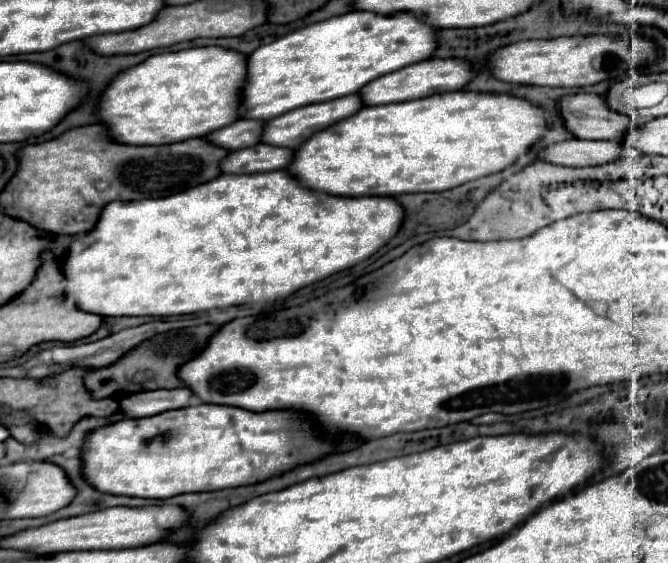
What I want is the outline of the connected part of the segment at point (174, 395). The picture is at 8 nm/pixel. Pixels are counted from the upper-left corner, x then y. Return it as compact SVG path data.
M172 388L172 390L152 390L152 392L136 392L120 400L120 412L128 418L144 418L154 416L166 410L184 408L192 402L192 392L188 388Z

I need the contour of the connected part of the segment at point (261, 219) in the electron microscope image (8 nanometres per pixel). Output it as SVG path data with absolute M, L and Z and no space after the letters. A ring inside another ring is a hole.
M288 170L262 172L262 174L222 174L218 180L210 180L210 184L198 184L198 188L188 188L186 192L176 192L166 198L144 198L138 202L110 202L102 210L102 220L90 230L86 240L80 240L66 256L62 266L66 276L66 294L72 304L86 308L100 316L180 316L194 314L214 308L230 308L240 304L262 304L284 300L290 294L298 292L308 284L316 284L332 274L344 272L370 256L374 256L382 246L386 246L402 228L404 206L392 196L332 196L324 192L316 192L312 188L302 186Z

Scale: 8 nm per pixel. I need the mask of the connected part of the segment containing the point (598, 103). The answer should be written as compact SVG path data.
M598 94L566 96L560 110L566 128L582 140L622 140L636 124L628 114L608 108L606 98Z

